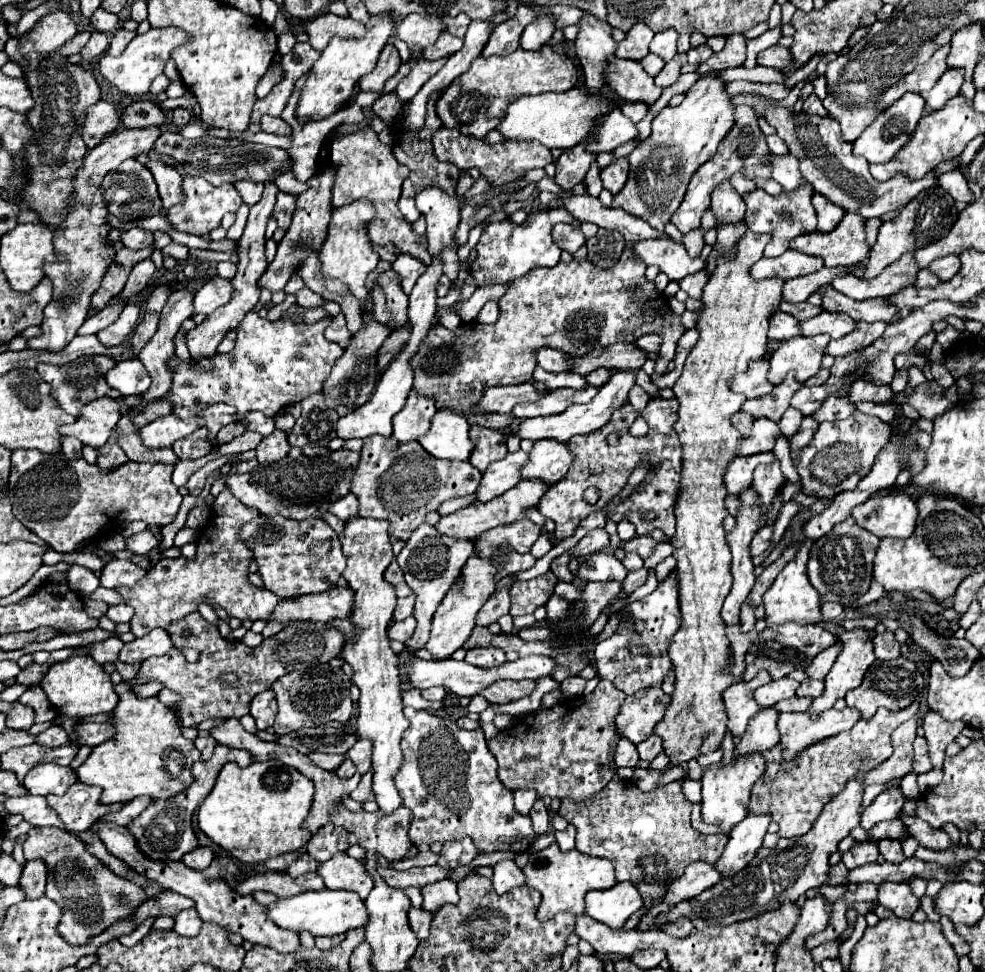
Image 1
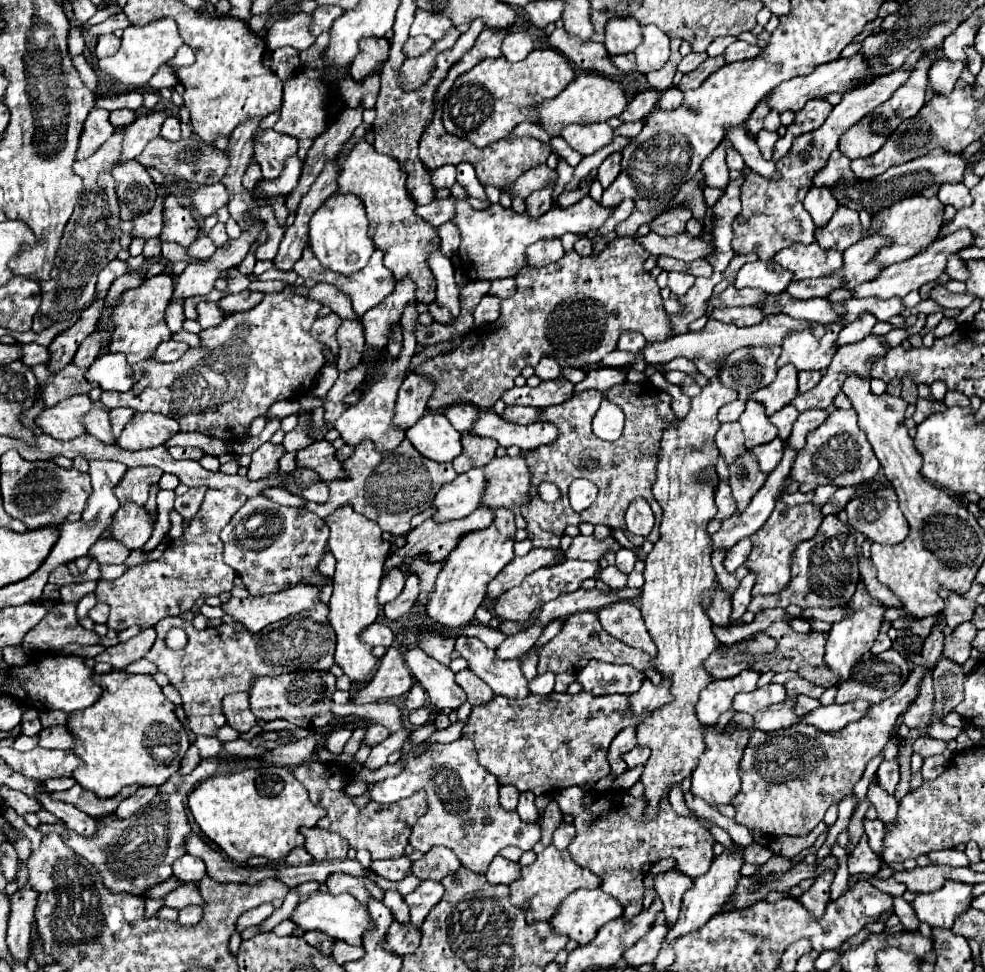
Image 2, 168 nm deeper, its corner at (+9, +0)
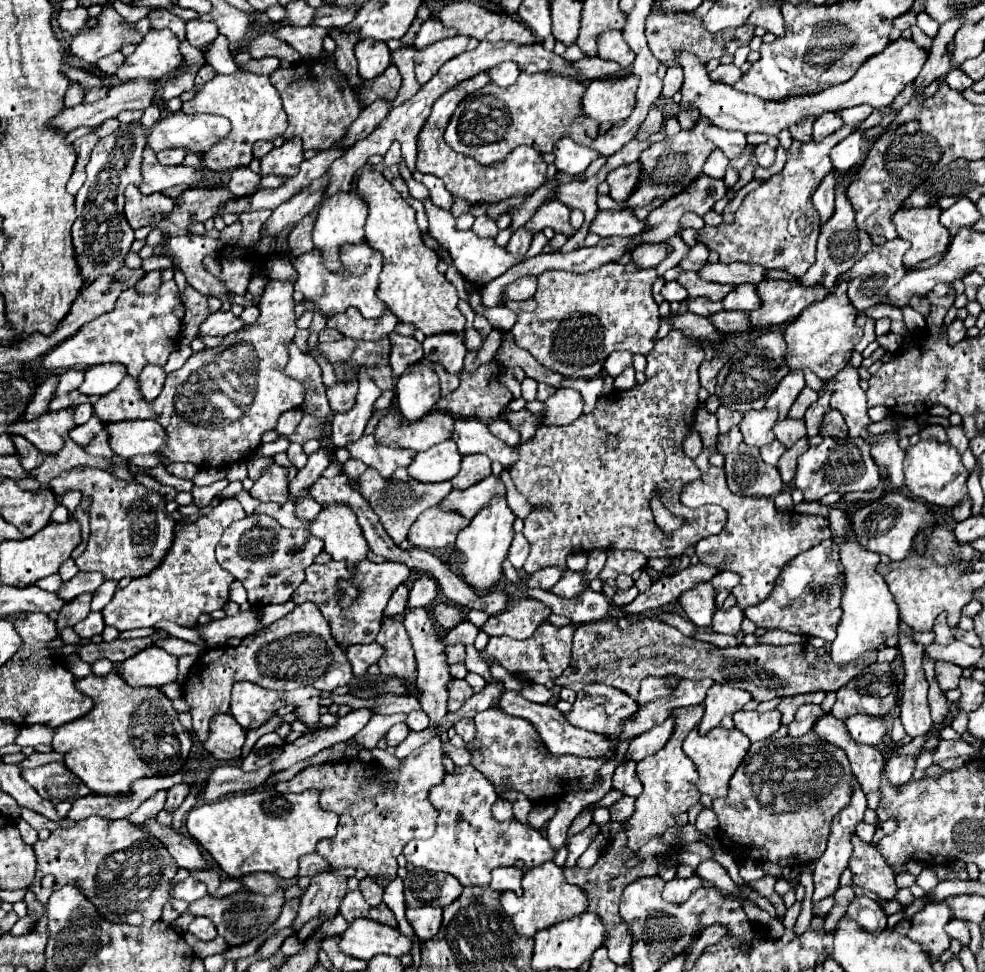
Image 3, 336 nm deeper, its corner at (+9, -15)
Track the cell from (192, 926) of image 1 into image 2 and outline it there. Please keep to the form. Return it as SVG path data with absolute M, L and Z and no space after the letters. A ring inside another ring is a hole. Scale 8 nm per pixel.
M190 905L190 907L186 907L186 909L180 911L178 921L180 921L182 925L196 925L196 923L200 921L200 917L202 917L202 907Z

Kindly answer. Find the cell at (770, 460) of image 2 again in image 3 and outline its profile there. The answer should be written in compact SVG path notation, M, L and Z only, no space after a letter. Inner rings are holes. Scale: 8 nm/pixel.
M774 440L768 448L760 448L760 454L762 454L762 460L764 460L766 464L776 466L778 460L780 460L780 456L784 454L784 450L786 450L786 448L784 448L778 440Z

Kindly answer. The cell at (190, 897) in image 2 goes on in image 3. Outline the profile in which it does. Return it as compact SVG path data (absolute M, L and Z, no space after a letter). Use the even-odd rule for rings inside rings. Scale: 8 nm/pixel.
M238 890L230 896L224 898L212 898L212 896L204 896L196 902L192 902L188 906L188 912L192 916L206 916L214 922L218 934L230 944L230 946L240 946L250 942L252 938L260 936L262 932L266 932L266 928L278 918L280 910L284 906L284 892L276 892L276 896L260 896L254 894L250 890Z

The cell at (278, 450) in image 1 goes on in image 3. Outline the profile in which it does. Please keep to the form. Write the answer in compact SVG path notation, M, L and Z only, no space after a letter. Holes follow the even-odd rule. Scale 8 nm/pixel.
M270 464L262 470L262 476L254 482L250 490L252 498L258 498L260 502L276 502L284 504L288 498L288 482L286 482L286 468L278 464Z

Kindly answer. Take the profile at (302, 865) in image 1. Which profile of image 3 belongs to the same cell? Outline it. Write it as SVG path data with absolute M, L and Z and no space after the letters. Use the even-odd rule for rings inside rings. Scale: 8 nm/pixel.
M306 854L306 856L302 856L300 858L300 870L298 870L298 876L314 876L316 872L320 872L320 870L324 870L324 868L328 868L330 864L320 856L320 854Z

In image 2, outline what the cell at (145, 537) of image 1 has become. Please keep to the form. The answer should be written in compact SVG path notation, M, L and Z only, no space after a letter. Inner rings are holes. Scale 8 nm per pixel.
M98 539L92 545L92 549L88 551L88 557L94 559L98 565L104 565L104 563L112 565L112 563L124 563L128 553L130 551L122 543L114 541L114 539Z

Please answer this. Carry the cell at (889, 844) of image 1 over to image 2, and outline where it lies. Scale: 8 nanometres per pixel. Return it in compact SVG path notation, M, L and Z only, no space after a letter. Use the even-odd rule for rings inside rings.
M864 817L864 829L866 829L866 835L868 835L868 841L870 841L870 847L876 849L878 853L882 853L882 837L884 837L884 823L880 819L876 821L870 821Z

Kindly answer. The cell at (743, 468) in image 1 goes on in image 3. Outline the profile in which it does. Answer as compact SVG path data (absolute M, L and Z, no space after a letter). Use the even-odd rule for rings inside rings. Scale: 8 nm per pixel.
M734 426L728 434L718 436L718 452L726 456L726 454L734 452L734 450L740 446L740 442L742 442L742 434L740 434L740 430Z

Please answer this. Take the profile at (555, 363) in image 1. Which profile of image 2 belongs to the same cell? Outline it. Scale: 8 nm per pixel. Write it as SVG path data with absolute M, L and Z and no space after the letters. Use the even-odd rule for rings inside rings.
M544 357L540 361L540 365L536 365L536 375L542 379L542 381L548 381L548 379L558 379L560 377L560 365L558 361L554 361L552 357Z

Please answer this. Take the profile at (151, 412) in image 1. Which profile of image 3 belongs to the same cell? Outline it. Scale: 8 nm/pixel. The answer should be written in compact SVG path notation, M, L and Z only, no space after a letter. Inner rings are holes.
M102 430L96 434L96 440L92 440L92 444L88 444L88 448L84 448L88 454L94 454L94 456L104 456L104 458L112 458L114 452L108 444L108 432Z

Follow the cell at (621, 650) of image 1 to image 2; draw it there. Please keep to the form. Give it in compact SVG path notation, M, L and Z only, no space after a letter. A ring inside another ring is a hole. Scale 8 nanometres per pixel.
M590 661L578 675L576 681L582 685L582 691L592 695L632 695L640 689L644 673L634 671L630 665L612 665L602 661Z

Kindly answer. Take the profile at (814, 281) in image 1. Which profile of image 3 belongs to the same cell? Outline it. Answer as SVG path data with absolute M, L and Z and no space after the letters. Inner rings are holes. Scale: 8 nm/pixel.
M896 238L892 242L886 242L884 246L876 246L872 248L872 252L868 252L868 256L864 256L864 260L856 262L854 268L848 272L848 298L850 304L856 310L864 310L868 306L876 306L882 302L882 298L888 294L890 288L894 288L900 278L906 274L904 266L902 266L902 256L908 252L910 244L902 238Z

